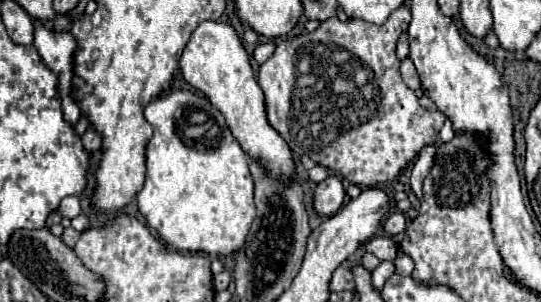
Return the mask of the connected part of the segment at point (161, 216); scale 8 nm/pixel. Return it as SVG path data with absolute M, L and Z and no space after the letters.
M177 89L167 97L159 97L145 107L145 119L153 127L153 137L147 145L147 179L137 193L139 213L157 235L177 251L229 255L235 253L249 233L255 219L253 179L249 173L249 157L231 135L223 115L207 97Z

